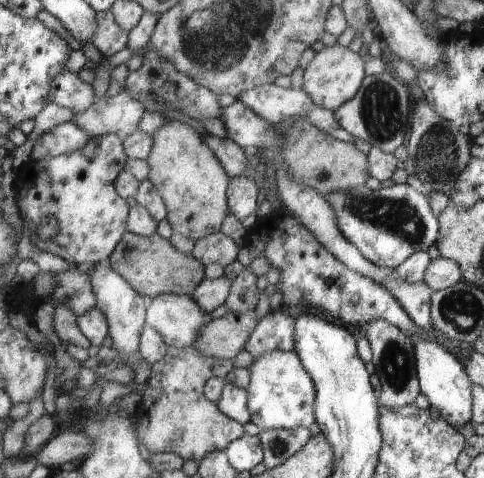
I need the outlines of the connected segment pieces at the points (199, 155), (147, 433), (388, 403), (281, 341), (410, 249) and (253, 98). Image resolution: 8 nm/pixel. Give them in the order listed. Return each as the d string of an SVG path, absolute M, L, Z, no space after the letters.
M170 120L153 138L154 147L147 159L148 178L167 205L166 218L173 232L194 241L219 233L230 213L228 190L232 178L215 151L195 128L177 120Z
M169 346L167 356L151 366L150 377L145 381L142 404L136 413L136 434L144 450L175 453L185 461L201 462L210 452L225 451L233 441L245 436L245 426L223 414L219 406L205 394L210 378L225 379L233 369L231 359L205 356L193 346Z
M373 321L365 327L366 337L372 346L375 372L379 376L382 389L380 404L392 409L413 405L422 393L420 380L416 369L417 360L413 338L407 336L404 330L387 321Z
M279 307L269 311L260 320L257 328L251 333L245 350L255 358L277 349L292 351L298 344L297 332L295 314Z
M408 182L376 190L363 186L348 193L335 191L325 198L338 214L342 233L369 262L377 266L395 270L410 256L419 251L429 250L439 240L439 217L433 214L427 195L419 192Z
M272 85L256 86L243 91L237 98L271 124L281 124L292 116L307 115L314 108L314 100L303 90Z

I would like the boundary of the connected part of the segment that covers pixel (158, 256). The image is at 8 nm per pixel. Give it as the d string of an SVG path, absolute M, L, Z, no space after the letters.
M127 232L109 258L109 266L126 278L139 294L153 297L173 293L190 296L206 279L206 266L195 258L177 250L170 239L162 238L155 233L143 236Z

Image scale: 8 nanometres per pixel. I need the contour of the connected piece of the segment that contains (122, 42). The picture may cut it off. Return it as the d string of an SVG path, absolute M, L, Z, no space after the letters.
M112 11L97 13L97 34L94 38L94 45L101 52L102 57L113 56L115 52L123 50L128 46L130 32L119 26Z

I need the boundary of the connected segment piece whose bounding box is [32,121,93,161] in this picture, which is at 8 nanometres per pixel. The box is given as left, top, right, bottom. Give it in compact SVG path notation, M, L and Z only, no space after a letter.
M73 121L57 124L49 132L43 133L32 150L32 160L40 161L45 157L69 154L85 146L93 137L86 130L80 129Z

